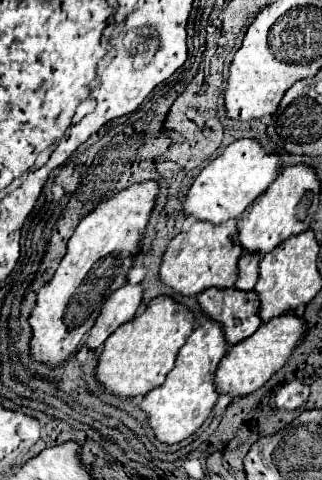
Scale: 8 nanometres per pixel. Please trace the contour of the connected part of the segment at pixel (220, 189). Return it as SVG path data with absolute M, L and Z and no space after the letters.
M240 139L236 143L230 143L194 179L182 203L182 211L188 217L196 217L198 221L210 221L214 225L220 225L228 219L238 219L244 213L244 209L258 195L262 195L268 189L268 185L278 177L278 169L278 155L262 151L256 141Z

